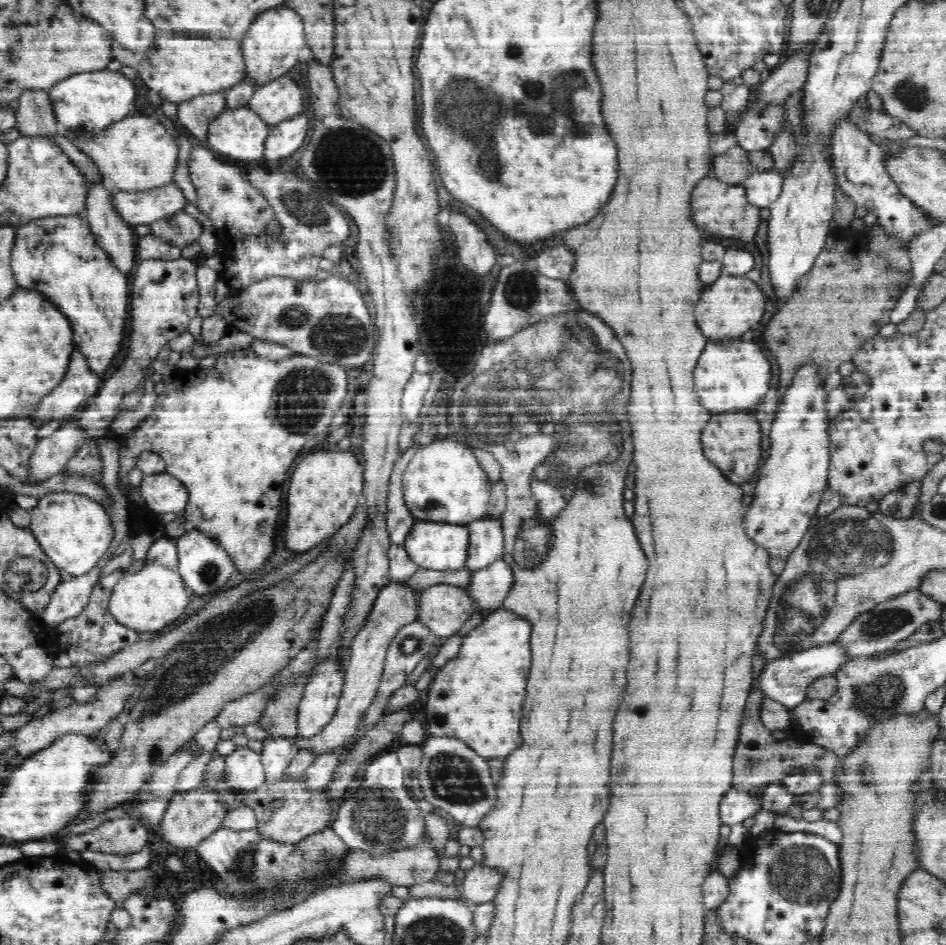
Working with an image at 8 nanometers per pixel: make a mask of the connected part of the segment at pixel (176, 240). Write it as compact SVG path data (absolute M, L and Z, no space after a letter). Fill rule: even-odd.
M184 210L169 214L162 220L157 220L149 224L151 233L161 238L167 245L176 248L186 248L190 242L196 242L202 226L194 222Z

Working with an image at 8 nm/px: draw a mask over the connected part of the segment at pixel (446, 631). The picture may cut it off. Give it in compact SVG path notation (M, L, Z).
M438 584L426 589L421 594L418 610L417 621L443 639L456 635L462 624L479 611L468 592L451 584Z

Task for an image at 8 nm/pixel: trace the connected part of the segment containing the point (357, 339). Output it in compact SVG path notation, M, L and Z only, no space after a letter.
M205 265L196 270L199 286L199 315L216 317L236 332L246 332L256 340L267 340L334 364L343 369L364 366L377 348L377 329L372 326L368 306L359 286L331 274L324 280L298 282L293 278L270 277L250 285L236 298L216 300L216 281L221 274Z

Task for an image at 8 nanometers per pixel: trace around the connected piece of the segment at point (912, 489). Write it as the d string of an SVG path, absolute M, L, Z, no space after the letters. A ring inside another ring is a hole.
M916 480L910 482L902 489L894 490L886 494L880 500L879 511L882 514L892 515L893 518L911 518L916 508L916 502L920 497L920 490L922 490L923 480Z

